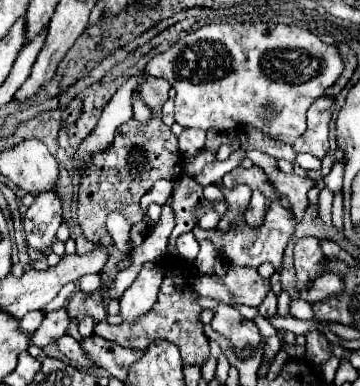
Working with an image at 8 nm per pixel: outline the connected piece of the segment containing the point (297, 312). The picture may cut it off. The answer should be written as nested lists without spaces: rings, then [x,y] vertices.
[[[291,300],[291,316],[295,318],[305,318],[305,320],[313,320],[315,314],[313,314],[313,308],[305,302],[305,300]]]

